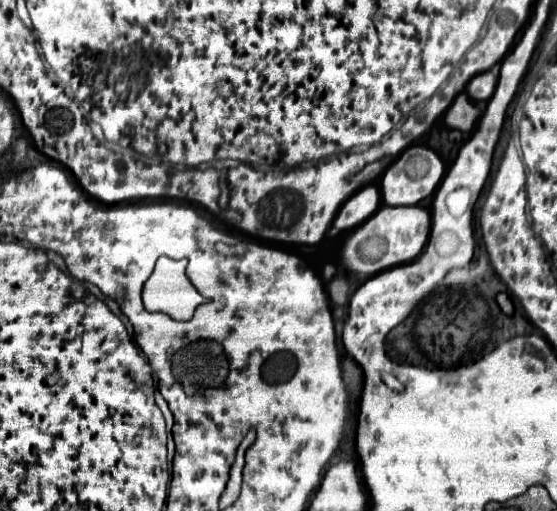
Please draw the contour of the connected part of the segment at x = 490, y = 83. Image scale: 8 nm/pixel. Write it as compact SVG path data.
M495 65L493 69L475 75L469 83L467 83L467 95L473 101L487 101L497 85L497 77L499 77L499 65Z

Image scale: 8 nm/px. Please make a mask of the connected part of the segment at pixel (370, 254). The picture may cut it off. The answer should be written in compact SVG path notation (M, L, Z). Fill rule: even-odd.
M380 206L379 211L361 223L349 237L345 237L339 261L343 269L353 277L369 279L371 275L386 270L387 268L413 261L425 247L429 237L429 213L421 206Z

